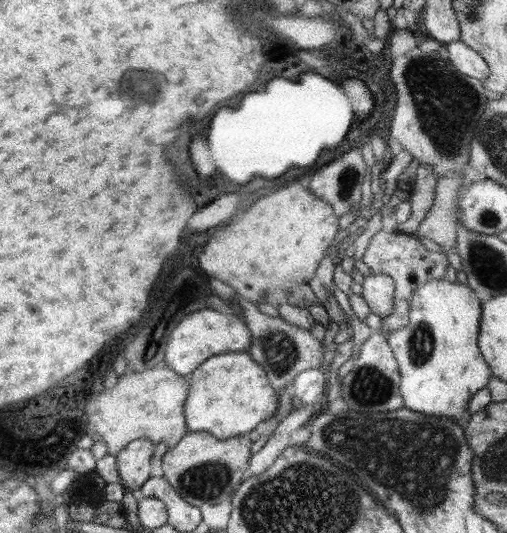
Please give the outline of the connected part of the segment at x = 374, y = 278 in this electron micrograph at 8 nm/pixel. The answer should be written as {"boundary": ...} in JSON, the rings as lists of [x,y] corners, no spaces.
{"boundary":[[[371,274],[364,278],[361,287],[361,295],[370,311],[378,315],[380,319],[386,319],[392,313],[392,300],[395,297],[394,280],[386,274]]]}

